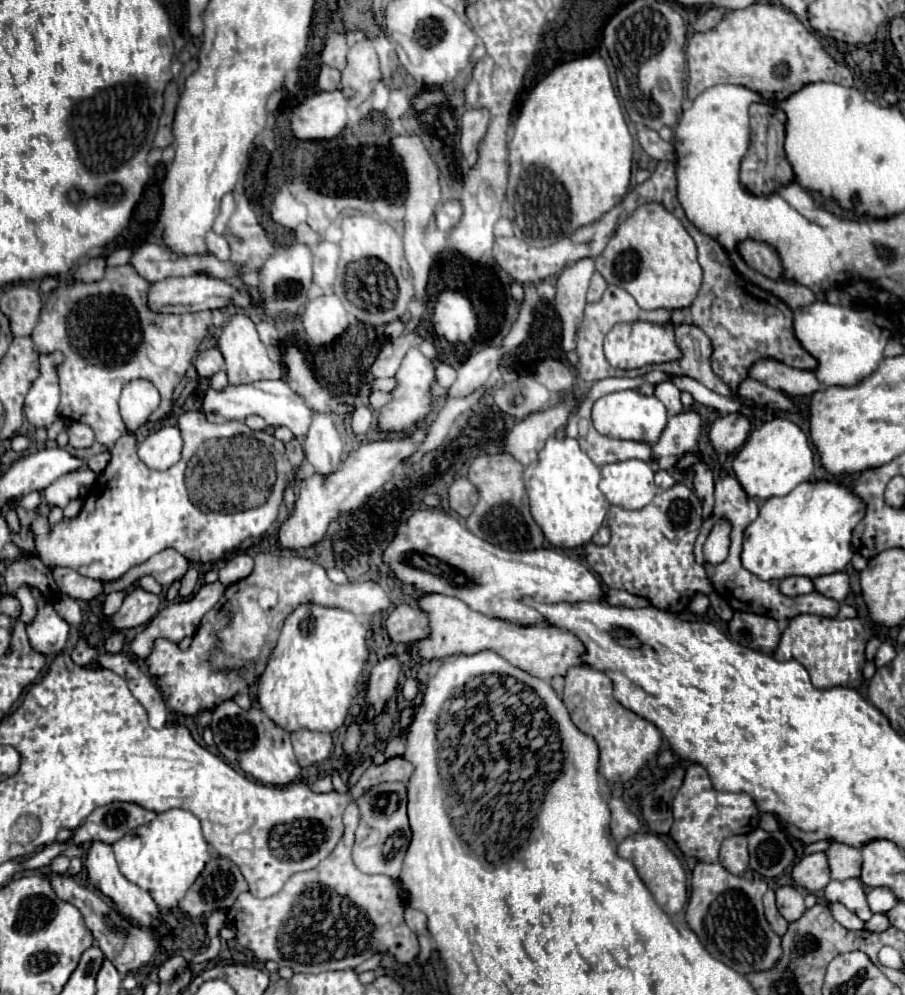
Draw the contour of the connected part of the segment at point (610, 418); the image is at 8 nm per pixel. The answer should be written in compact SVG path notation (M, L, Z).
M638 389L614 391L600 397L592 409L592 421L598 433L614 437L614 439L628 439L628 441L646 441L656 443L660 433L666 427L666 407L654 395L642 395Z

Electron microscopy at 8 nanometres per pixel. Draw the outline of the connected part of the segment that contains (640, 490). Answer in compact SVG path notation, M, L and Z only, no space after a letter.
M628 459L602 467L600 491L612 505L642 509L654 499L658 487L654 485L654 471L648 463Z

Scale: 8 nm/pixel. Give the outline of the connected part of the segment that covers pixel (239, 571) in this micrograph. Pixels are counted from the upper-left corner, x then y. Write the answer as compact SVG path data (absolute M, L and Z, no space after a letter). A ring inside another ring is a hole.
M238 553L232 559L226 561L226 565L220 569L220 581L224 585L232 585L244 577L248 577L254 569L254 559L246 553Z

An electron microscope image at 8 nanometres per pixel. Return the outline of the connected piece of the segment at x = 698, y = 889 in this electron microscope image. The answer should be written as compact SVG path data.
M698 861L692 869L692 891L686 905L686 921L706 951L740 975L770 969L782 955L780 937L770 929L762 909L762 895L766 889L768 885L764 879L732 875L720 863Z

